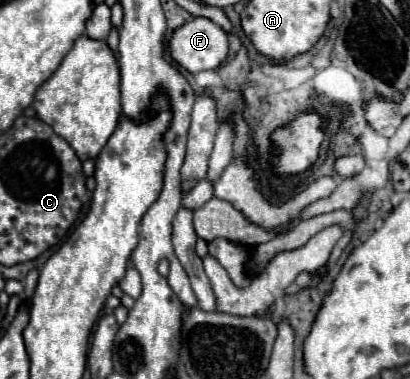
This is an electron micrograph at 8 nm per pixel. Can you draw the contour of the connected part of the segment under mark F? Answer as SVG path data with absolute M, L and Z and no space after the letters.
M194 17L174 31L170 39L172 57L190 73L216 69L228 55L228 35L206 17Z

